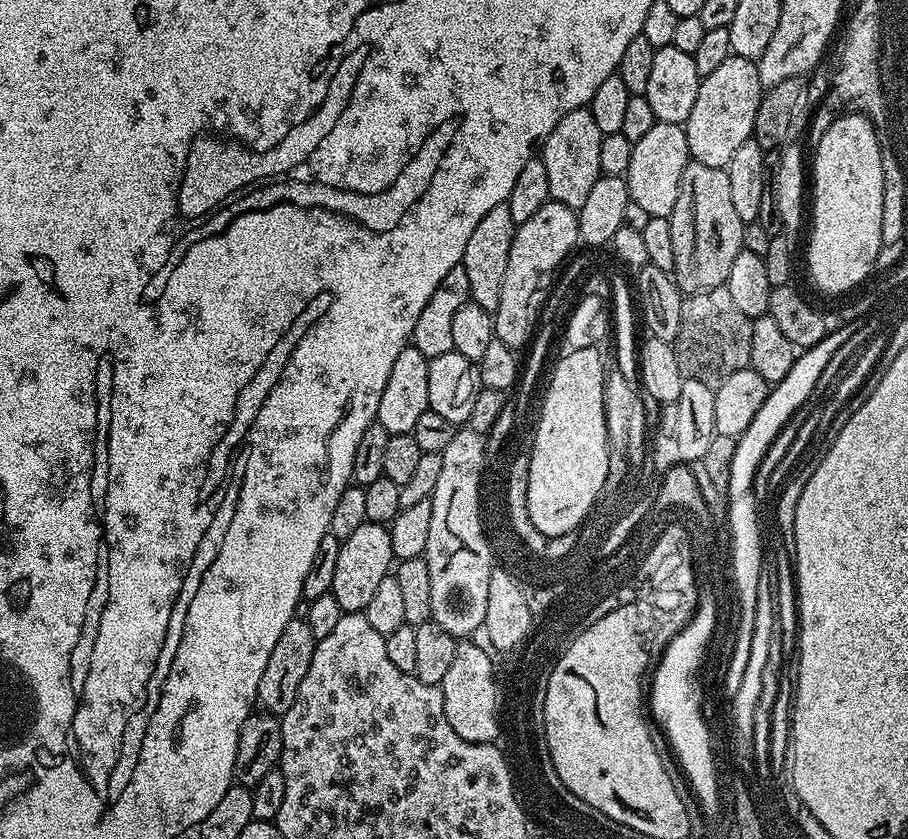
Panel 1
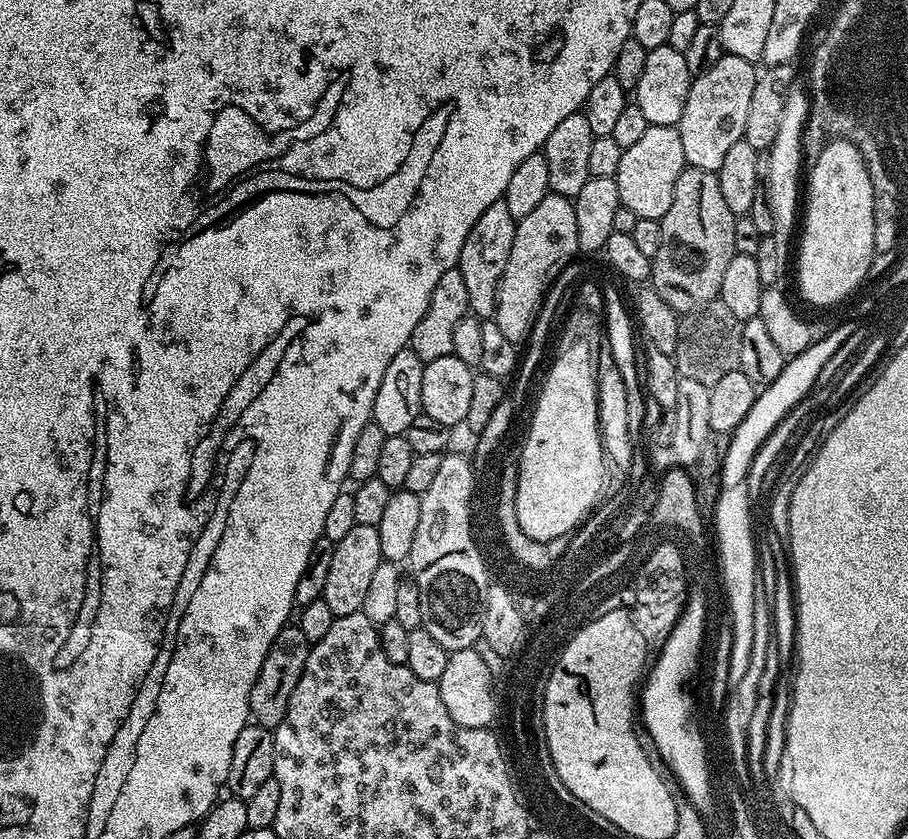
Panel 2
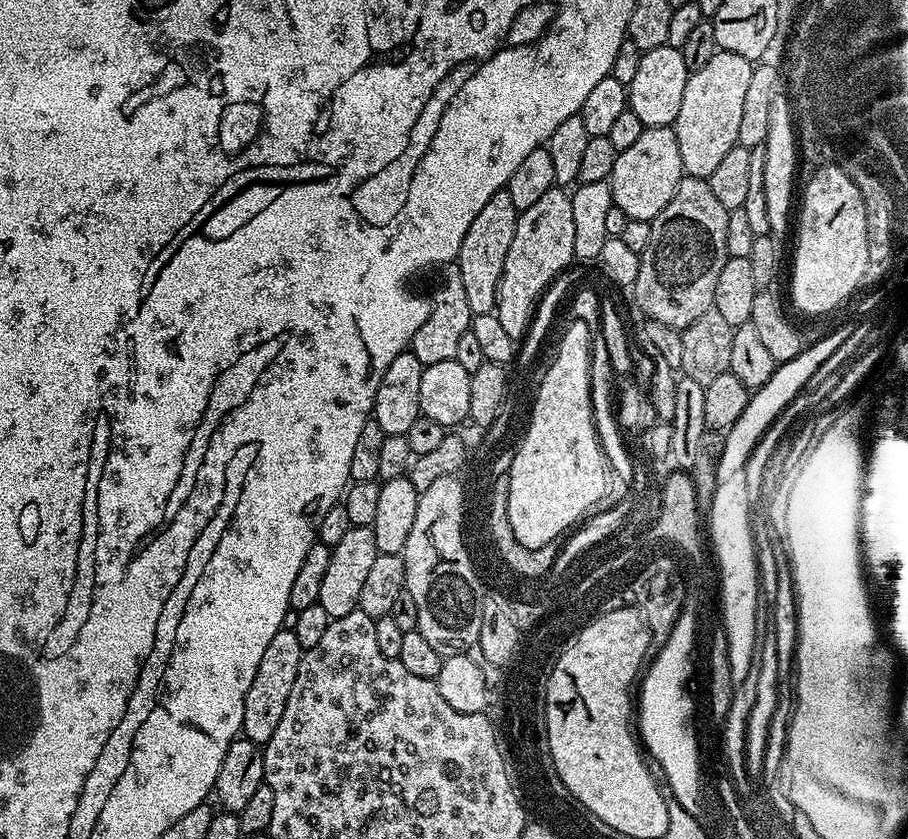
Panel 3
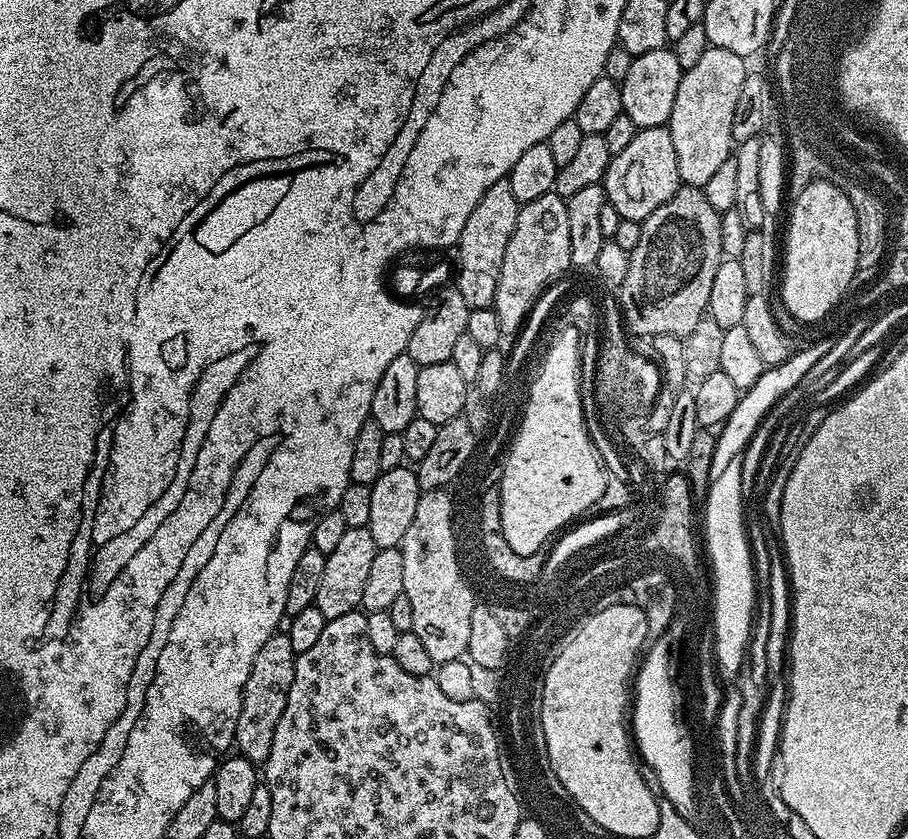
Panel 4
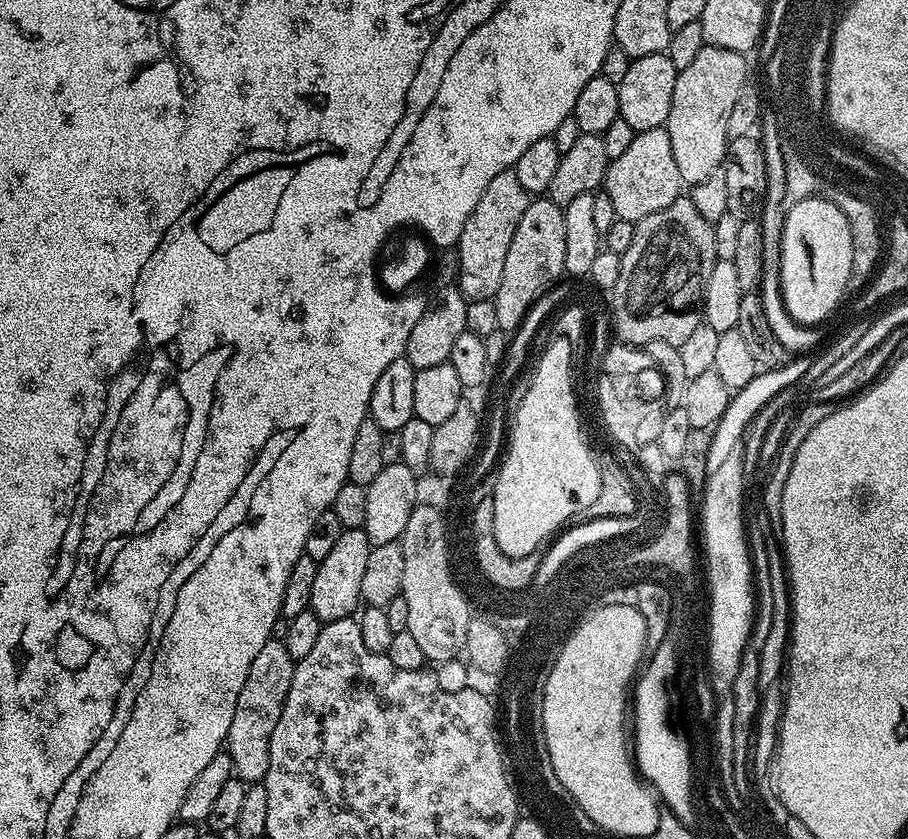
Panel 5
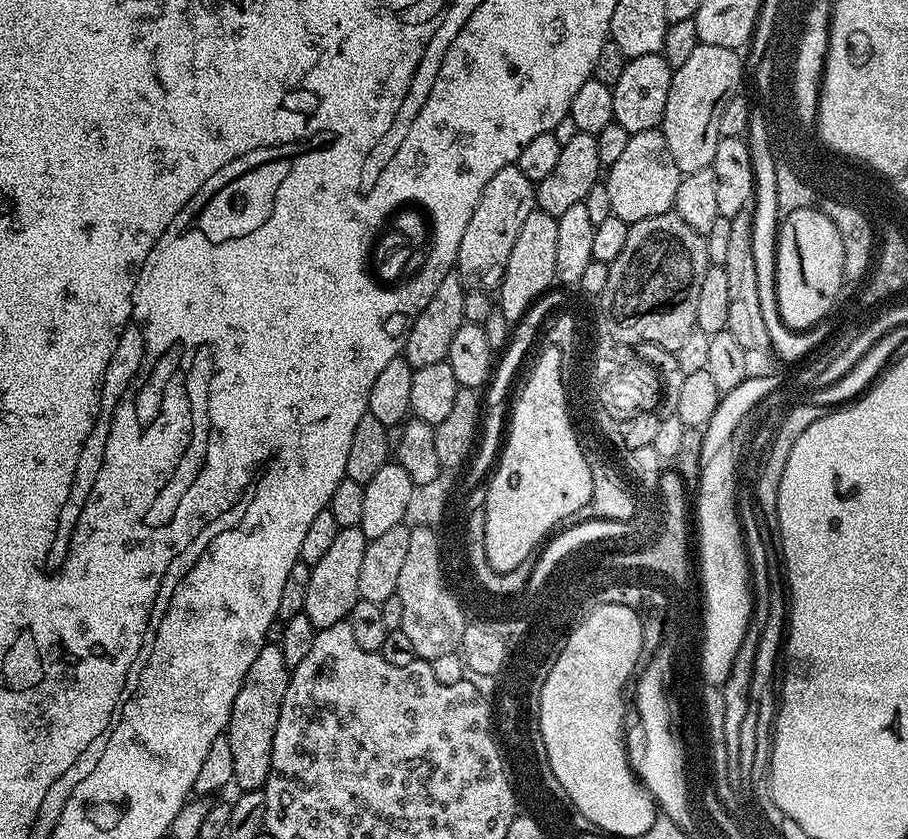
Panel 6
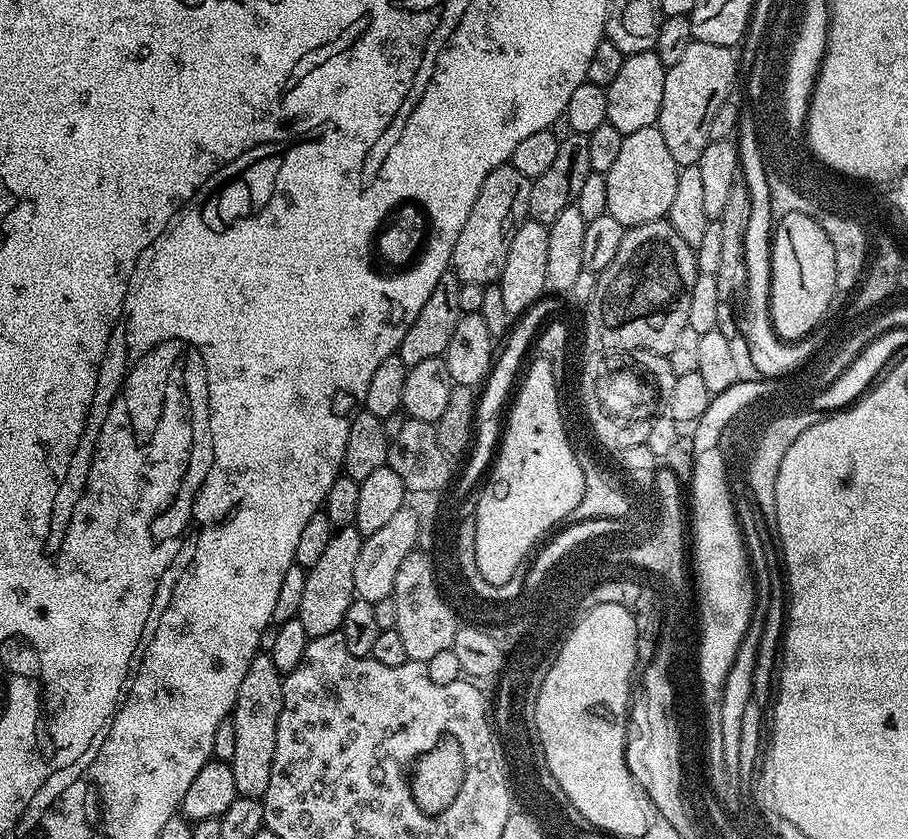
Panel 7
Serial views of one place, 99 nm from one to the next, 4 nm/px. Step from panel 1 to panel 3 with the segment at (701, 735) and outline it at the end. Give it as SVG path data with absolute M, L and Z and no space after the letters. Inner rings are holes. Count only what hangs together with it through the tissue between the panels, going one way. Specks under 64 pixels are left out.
M685 606L680 609L680 616L674 622L666 642L647 665L642 676L644 685L640 688L640 704L638 700L639 739L647 755L658 758L664 771L663 783L668 784L674 798L683 801L685 808L691 811L697 809L696 765L702 760L702 748L692 741L687 730L681 680L684 680L687 671L688 657L696 651L696 612L691 606Z

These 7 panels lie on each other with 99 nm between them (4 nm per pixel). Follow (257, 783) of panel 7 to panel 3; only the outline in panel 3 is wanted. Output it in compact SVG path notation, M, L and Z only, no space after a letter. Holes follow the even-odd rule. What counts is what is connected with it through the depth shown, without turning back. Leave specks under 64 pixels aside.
M281 630L274 634L274 638L270 638L270 646L266 646L262 662L258 662L258 674L254 674L250 690L246 690L246 702L242 710L243 739L263 746L270 742L270 738L274 738L274 730L278 730L278 722L282 722L282 710L286 710L290 690L294 690L294 678L298 678L301 655L300 643L292 632Z

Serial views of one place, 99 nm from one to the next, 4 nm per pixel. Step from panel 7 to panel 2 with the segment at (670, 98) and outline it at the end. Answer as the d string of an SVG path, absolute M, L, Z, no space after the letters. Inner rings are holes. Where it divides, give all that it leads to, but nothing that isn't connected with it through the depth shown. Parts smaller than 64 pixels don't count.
M724 54L714 66L693 79L686 94L686 110L678 125L682 138L682 154L689 168L715 172L726 159L726 150L734 142L744 139L746 114L750 110L750 97L754 94L757 65L746 58Z

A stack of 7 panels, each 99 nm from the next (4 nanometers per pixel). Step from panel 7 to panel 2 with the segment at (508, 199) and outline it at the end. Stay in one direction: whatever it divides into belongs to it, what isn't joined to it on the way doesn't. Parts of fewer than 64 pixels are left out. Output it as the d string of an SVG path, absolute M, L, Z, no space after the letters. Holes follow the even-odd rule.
M501 199L482 213L482 218L474 222L470 234L466 234L466 242L462 242L458 267L466 281L466 291L470 293L468 310L471 315L479 316L481 320L490 320L496 315L496 291L500 285L502 270L506 270L506 261L510 258L515 229L514 214L510 214L506 202Z

